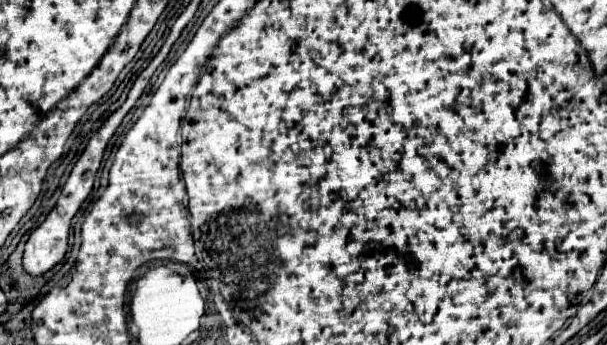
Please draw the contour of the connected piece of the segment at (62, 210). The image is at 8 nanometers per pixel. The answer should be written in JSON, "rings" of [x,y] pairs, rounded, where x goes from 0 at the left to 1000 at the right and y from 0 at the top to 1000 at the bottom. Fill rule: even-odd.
{"rings":[[[226,232],[219,241],[206,299],[170,357],[170,368],[150,397],[150,409],[143,414],[137,449],[130,455],[130,467],[124,472],[117,507],[110,513],[107,536],[104,536],[104,554],[100,554],[100,571],[94,583],[94,594],[84,606],[84,617],[77,623],[77,635],[58,664],[51,670],[44,704],[41,704],[41,728],[38,728],[38,774],[48,797],[61,803],[61,797],[71,797],[77,791],[84,774],[91,774],[110,733],[110,687],[114,687],[114,664],[117,664],[117,635],[124,629],[124,617],[130,612],[133,588],[143,577],[143,565],[150,559],[153,548],[153,525],[157,525],[157,507],[163,496],[163,478],[166,478],[166,461],[170,461],[170,443],[173,443],[173,426],[180,414],[180,403],[186,397],[186,386],[193,380],[193,368],[199,362],[203,339],[213,328],[213,316],[221,313],[226,304],[226,293],[237,267],[241,246],[226,241]]]}

